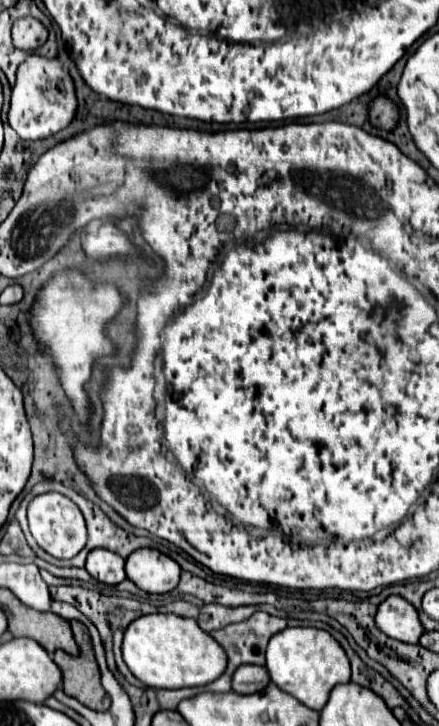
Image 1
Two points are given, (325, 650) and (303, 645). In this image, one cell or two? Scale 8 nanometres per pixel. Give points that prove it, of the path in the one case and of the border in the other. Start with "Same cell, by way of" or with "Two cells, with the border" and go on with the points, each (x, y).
Same cell, by way of (328, 648)

